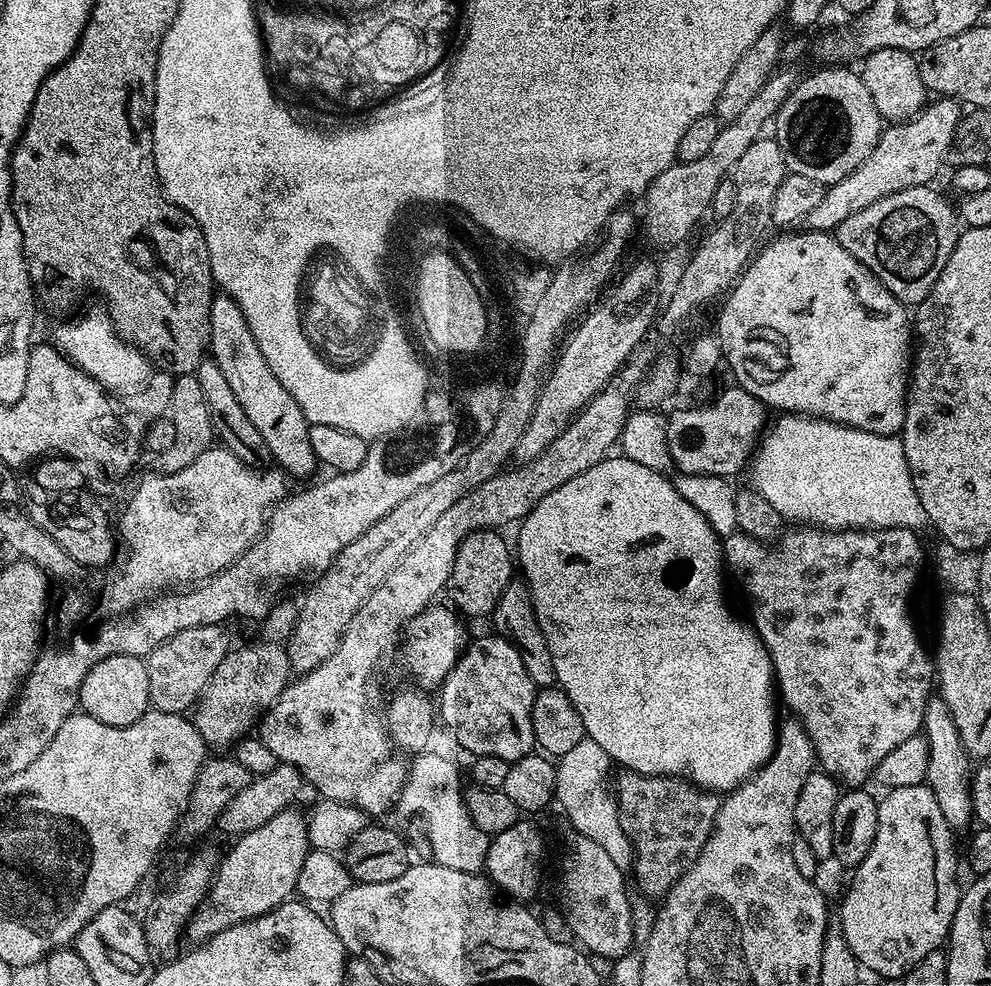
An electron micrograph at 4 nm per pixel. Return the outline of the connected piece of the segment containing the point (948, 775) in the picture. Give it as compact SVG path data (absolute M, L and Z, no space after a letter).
M929 699L924 715L922 735L928 742L927 786L934 794L934 798L938 798L938 807L942 810L942 818L946 818L946 822L953 830L960 830L968 823L973 823L974 820L972 810L974 768L970 763L968 751L962 746L958 726L954 726L954 718L944 700Z

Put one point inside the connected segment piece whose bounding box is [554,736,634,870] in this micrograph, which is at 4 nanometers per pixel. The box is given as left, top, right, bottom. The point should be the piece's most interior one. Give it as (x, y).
(582, 788)

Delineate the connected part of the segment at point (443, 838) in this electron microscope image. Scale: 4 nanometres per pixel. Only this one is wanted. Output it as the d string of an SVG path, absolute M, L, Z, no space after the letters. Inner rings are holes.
M432 751L413 757L407 781L396 803L396 812L404 818L414 815L422 818L435 863L454 870L465 870L466 873L481 873L491 837L474 825L465 808L464 786L460 784L457 766L450 759Z

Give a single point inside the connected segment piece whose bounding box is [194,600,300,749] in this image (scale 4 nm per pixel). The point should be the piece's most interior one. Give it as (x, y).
(249, 679)

